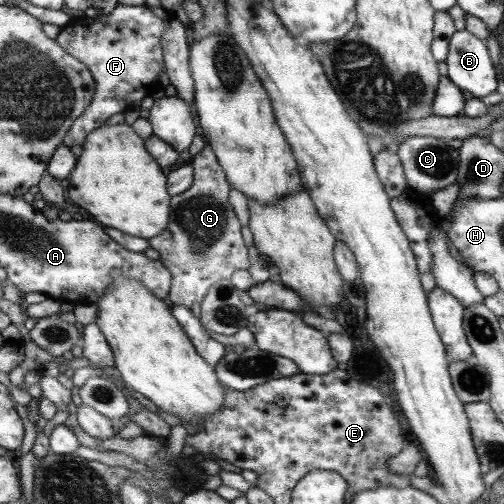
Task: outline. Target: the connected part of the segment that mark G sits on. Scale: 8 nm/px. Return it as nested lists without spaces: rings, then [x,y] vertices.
[[[205,138],[203,149],[190,164],[194,166],[194,183],[186,192],[172,196],[169,227],[162,235],[148,240],[149,248],[160,253],[160,260],[174,275],[169,302],[188,308],[200,304],[216,283],[231,279],[236,270],[247,270],[250,266],[240,222],[228,202],[231,183]]]

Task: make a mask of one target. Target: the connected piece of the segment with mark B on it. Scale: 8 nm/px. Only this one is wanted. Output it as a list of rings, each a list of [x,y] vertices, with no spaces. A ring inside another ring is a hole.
[[[457,30],[452,35],[445,62],[447,77],[474,97],[481,99],[498,90],[498,72],[491,58],[490,45],[475,33]]]

